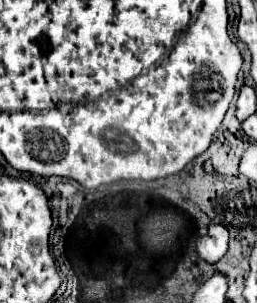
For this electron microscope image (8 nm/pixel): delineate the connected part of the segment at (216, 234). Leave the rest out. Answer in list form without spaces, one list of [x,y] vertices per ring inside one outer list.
[[[210,225],[208,237],[196,241],[196,249],[200,257],[208,263],[216,263],[228,251],[228,229],[224,225]]]

